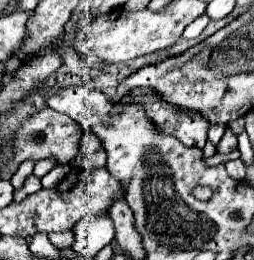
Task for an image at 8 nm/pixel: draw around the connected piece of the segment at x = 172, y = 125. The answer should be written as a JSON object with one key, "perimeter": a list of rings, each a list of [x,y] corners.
{"perimeter":[[[140,94],[140,96],[124,96],[122,102],[142,102],[146,106],[148,118],[152,118],[162,130],[174,134],[180,142],[194,148],[204,148],[208,136],[210,122],[206,118],[198,118],[200,114],[194,110],[178,108],[168,102],[162,102],[156,94]]]}

